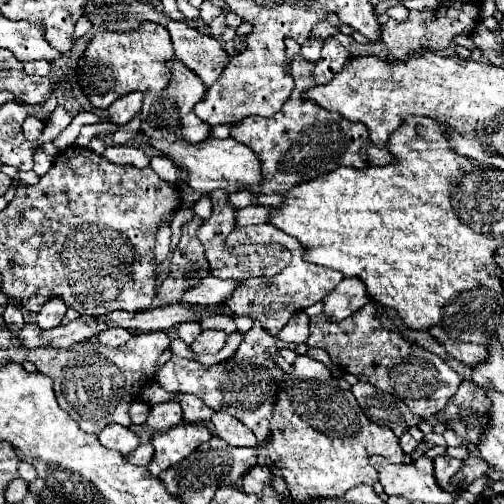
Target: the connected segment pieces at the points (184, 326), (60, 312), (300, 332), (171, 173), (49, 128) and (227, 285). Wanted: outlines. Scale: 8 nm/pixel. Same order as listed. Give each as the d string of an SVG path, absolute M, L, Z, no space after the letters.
M182 322L178 326L178 338L182 338L186 344L192 344L198 338L200 332L202 330L200 330L200 324L198 322Z
M54 296L54 298L50 298L50 300L42 306L42 310L38 312L36 324L38 324L42 330L54 328L54 326L58 326L58 324L62 322L66 310L68 310L66 302L64 302L60 296Z
M304 310L296 312L290 318L290 322L282 328L282 332L278 334L278 338L284 340L284 342L294 342L294 344L306 342L308 340L308 320L310 320L310 316Z
M154 156L150 160L150 168L160 174L164 180L170 180L172 184L176 184L176 164L170 158L164 156Z
M58 106L58 108L55 108L49 121L45 125L42 136L40 136L42 142L46 142L46 140L47 142L52 142L54 138L66 128L68 118L72 120L72 116L68 116L68 112L66 112L64 106Z
M208 276L204 280L200 280L198 286L194 286L192 290L188 290L182 298L182 302L186 304L202 304L202 306L216 306L216 304L224 304L226 298L232 296L234 288L238 286L238 280L222 280L222 278L214 278Z

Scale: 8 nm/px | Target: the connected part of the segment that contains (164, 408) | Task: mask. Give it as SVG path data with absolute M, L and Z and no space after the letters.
M160 402L156 404L156 408L150 408L146 418L146 426L152 428L154 432L170 430L180 422L182 422L182 408L178 402Z

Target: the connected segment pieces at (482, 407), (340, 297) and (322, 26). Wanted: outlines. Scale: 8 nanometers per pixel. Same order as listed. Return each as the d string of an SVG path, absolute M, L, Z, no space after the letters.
M462 382L446 408L436 414L436 420L454 430L464 446L476 448L480 436L490 428L490 408L490 398L482 386Z
M344 278L326 298L324 298L324 314L328 320L340 322L354 312L358 312L364 304L370 302L366 296L366 286L358 278Z
M327 20L320 22L316 28L310 32L312 40L326 40L337 33L338 29L332 26Z

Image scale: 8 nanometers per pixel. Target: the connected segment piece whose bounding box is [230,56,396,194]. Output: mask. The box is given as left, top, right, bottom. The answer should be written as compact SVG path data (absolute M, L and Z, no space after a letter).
M296 56L292 60L292 78L294 90L274 116L248 116L230 132L234 140L252 148L262 162L262 186L250 190L260 194L286 194L312 178L336 170L338 166L352 166L362 170L370 166L388 166L396 162L392 152L382 150L374 146L374 142L370 142L366 126L350 122L344 116L338 116L338 112L326 112L324 108L318 108L318 104L314 104L312 100L302 100L302 92L314 86L312 64L306 62L302 56Z

